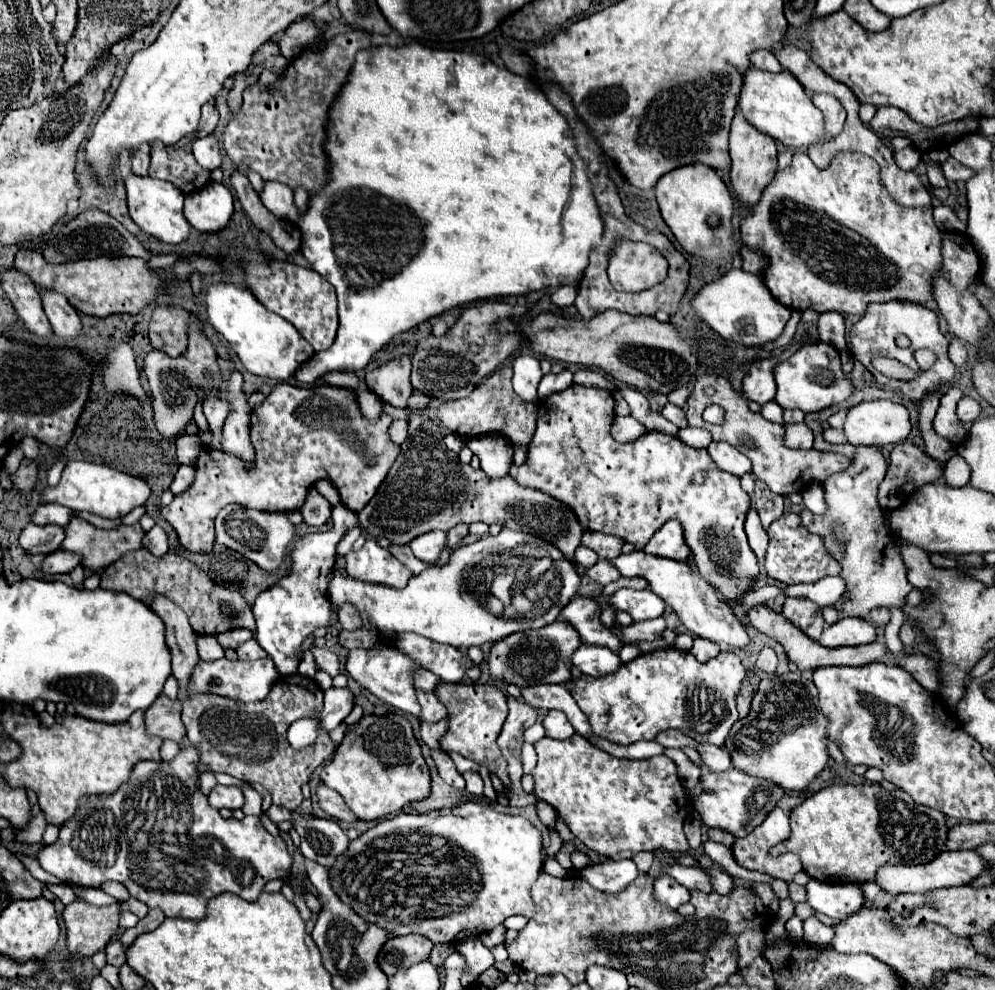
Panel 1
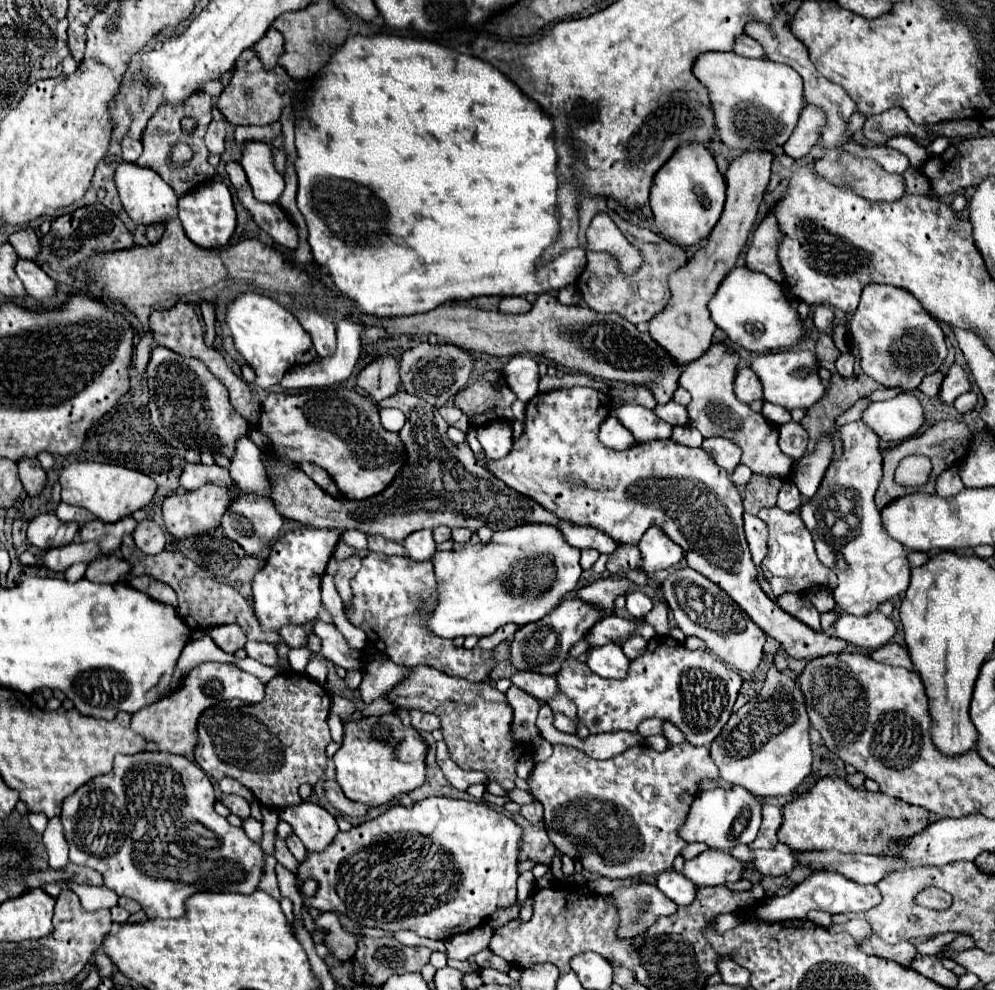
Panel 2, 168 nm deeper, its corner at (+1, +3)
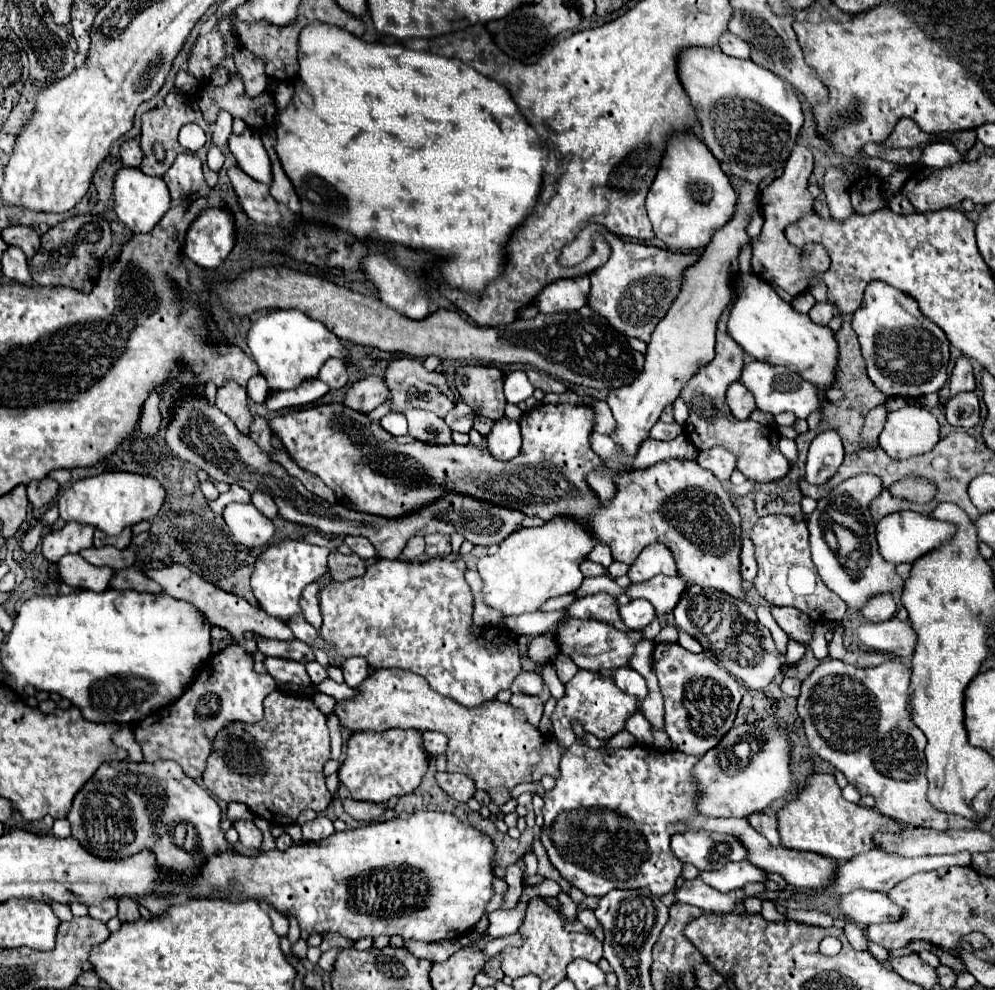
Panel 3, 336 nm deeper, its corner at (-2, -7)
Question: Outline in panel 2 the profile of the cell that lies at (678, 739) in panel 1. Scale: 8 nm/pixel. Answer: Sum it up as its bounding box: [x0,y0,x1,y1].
[637,718,663,738]

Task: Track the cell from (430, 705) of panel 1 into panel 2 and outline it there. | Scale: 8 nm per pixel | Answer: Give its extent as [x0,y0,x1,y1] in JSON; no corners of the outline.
[411,710,441,732]

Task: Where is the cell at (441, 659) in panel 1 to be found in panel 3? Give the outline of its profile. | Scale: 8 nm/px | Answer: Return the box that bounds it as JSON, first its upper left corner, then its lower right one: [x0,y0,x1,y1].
[320,558,522,708]

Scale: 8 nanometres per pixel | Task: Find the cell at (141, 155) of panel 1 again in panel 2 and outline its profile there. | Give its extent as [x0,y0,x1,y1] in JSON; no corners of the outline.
[121,136,141,162]

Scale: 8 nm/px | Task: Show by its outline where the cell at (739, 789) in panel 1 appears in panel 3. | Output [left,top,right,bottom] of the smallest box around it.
[672,830,746,870]

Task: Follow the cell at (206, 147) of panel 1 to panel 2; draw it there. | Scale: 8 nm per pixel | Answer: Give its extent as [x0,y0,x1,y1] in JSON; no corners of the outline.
[205,120,225,154]

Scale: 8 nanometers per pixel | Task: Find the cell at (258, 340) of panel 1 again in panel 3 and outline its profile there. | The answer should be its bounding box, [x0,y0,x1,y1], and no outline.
[248,310,348,392]

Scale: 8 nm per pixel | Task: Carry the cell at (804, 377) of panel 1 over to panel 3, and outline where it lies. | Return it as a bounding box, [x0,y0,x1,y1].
[740,360,820,418]

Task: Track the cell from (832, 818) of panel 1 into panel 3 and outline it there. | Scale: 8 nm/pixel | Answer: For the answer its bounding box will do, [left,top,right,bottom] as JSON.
[778,774,900,862]

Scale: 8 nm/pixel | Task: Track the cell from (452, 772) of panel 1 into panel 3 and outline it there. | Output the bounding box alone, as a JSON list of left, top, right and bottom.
[436,772,476,802]

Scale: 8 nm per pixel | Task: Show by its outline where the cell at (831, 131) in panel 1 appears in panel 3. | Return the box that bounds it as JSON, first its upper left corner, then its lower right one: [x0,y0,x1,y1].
[752,144,830,296]

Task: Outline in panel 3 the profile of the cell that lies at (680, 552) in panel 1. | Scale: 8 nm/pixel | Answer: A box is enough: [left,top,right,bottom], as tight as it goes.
[630,544,676,582]

